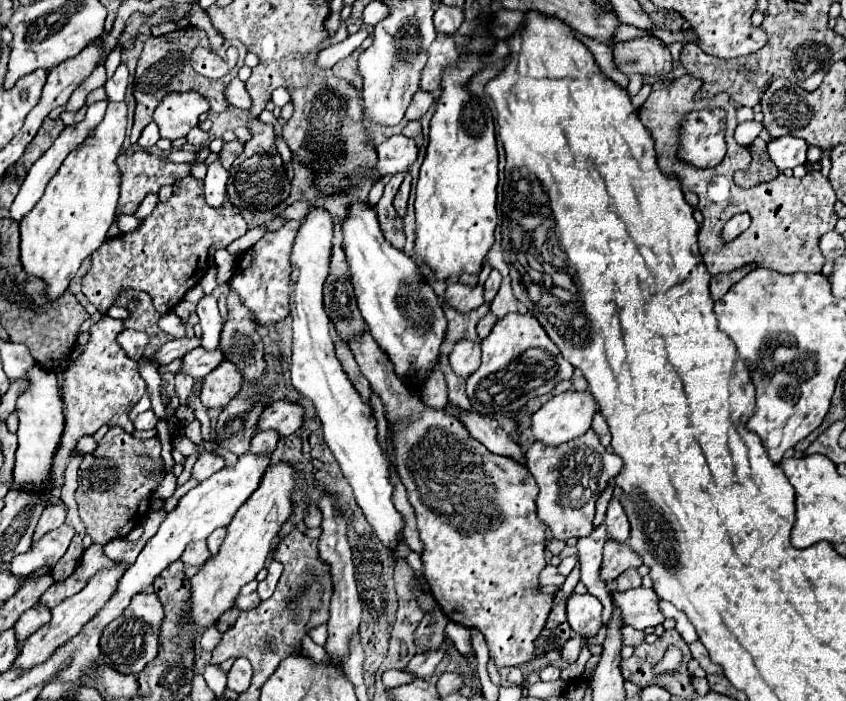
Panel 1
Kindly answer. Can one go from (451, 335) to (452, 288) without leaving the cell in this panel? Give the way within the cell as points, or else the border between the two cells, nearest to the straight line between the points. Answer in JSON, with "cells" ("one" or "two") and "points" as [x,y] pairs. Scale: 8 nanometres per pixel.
{"cells":"two","points":[[443,304],[447,304],[449,307],[455,308],[458,312],[465,314],[469,313],[469,311],[478,309],[485,302]]}

